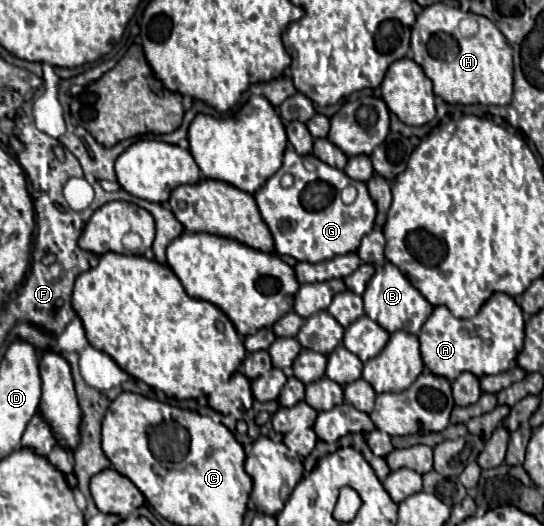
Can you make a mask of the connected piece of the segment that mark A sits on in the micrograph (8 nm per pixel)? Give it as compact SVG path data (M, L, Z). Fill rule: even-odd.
M504 292L492 294L476 318L454 318L446 306L436 306L422 326L418 340L424 366L432 374L444 376L448 380L454 380L462 372L472 372L478 378L486 374L500 374L510 368L510 362L524 346L522 308Z

